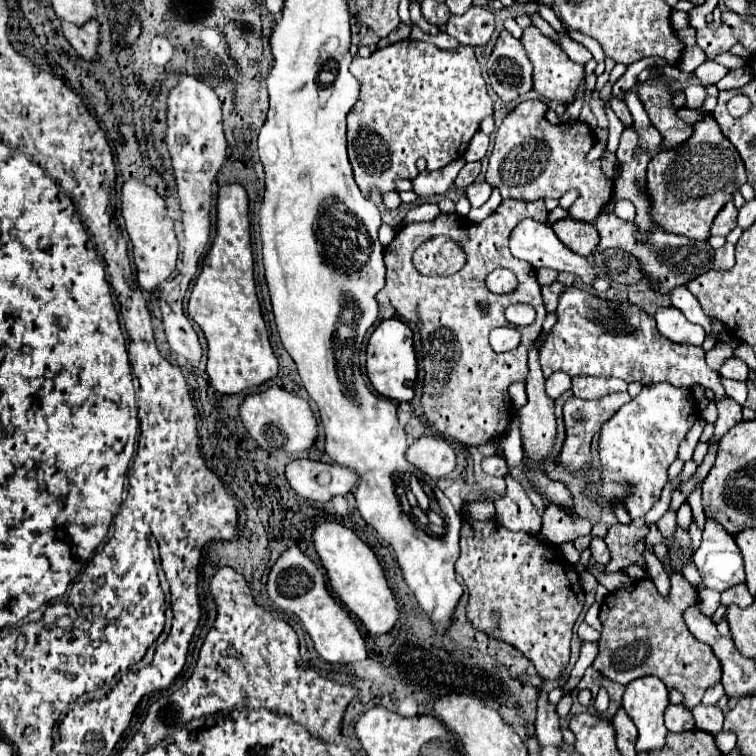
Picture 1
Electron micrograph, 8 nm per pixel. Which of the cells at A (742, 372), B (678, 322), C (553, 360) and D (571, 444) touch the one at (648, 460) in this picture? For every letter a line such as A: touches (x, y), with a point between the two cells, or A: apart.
A: apart
B: apart
C: touches (667, 383)
D: touches (614, 414)

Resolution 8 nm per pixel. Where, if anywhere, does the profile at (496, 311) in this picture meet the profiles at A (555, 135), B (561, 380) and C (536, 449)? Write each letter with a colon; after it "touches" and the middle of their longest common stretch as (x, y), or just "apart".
A: touches (523, 200)
B: apart
C: touches (526, 357)

